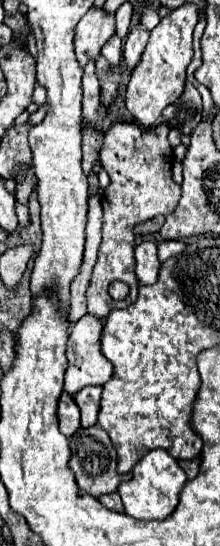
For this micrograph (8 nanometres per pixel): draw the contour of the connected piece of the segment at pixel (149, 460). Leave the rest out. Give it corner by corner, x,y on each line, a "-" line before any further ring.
153,450
143,460
139,460
139,464
135,464
133,480
123,482
117,492
121,494
125,514
137,520
165,520
177,508
179,492
183,490
185,482
187,474
179,462
165,450

